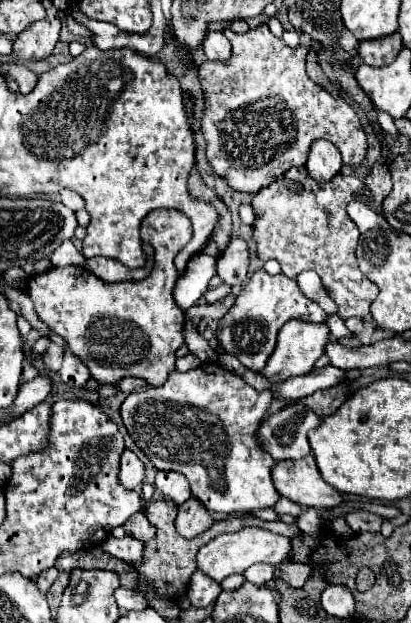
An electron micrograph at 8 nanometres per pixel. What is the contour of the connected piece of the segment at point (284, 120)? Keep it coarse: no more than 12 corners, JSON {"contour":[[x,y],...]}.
{"contour":[[263,23],[199,67],[215,173],[257,193],[315,139],[363,161],[357,113]]}

